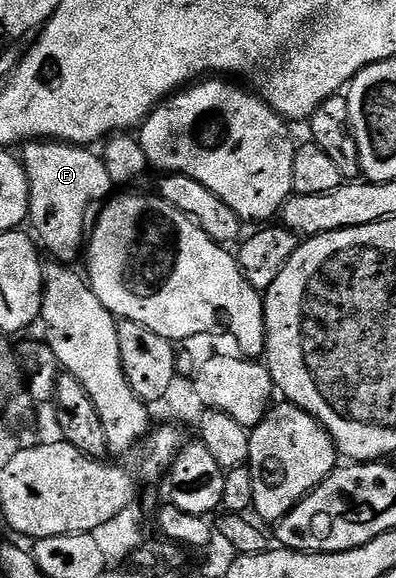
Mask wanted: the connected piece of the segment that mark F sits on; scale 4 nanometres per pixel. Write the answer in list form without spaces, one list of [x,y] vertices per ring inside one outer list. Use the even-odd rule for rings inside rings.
[[[38,140],[28,143],[19,154],[21,165],[24,166],[29,181],[28,225],[33,226],[32,233],[39,239],[40,245],[46,251],[49,249],[57,257],[54,259],[61,264],[73,264],[76,263],[75,260],[80,254],[82,257],[83,247],[87,242],[85,217],[89,214],[89,205],[92,202],[104,203],[115,190],[111,176],[107,176],[104,157],[97,155],[96,158],[93,152],[92,149],[84,146],[70,146],[67,142]]]

